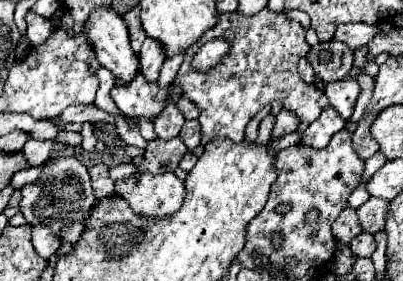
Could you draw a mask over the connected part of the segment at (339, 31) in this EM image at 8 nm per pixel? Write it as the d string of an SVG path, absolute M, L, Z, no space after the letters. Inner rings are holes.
M356 22L356 24L342 24L336 28L334 40L348 44L352 50L366 46L374 36L378 34L378 26L370 26L364 22Z

